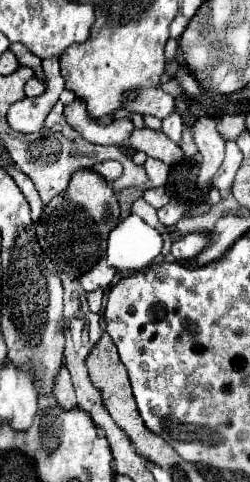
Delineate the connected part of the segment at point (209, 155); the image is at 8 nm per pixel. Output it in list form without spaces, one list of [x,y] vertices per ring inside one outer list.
[[[199,118],[193,126],[193,136],[195,136],[195,144],[203,156],[203,164],[201,164],[201,172],[197,178],[197,186],[203,194],[207,194],[211,190],[211,182],[213,176],[217,174],[221,162],[223,162],[223,154],[225,154],[225,140],[217,134],[215,130],[215,120],[211,118]]]

